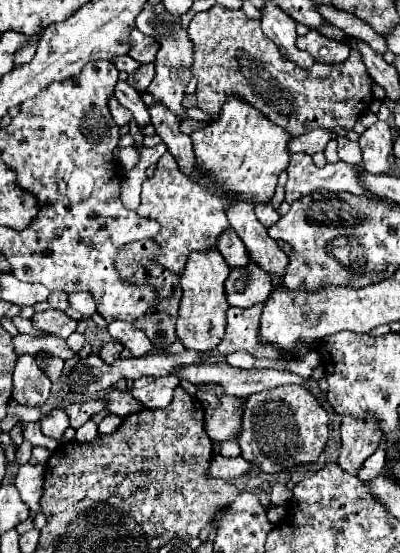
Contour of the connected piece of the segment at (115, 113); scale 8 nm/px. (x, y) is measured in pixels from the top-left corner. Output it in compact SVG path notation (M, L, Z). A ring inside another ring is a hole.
M111 96L111 100L109 100L109 112L111 112L111 118L115 120L117 126L125 126L125 124L129 124L129 122L133 120L131 112L129 112L127 108L123 108L123 106L115 100L115 96Z

